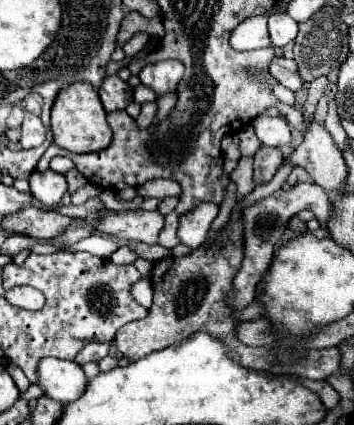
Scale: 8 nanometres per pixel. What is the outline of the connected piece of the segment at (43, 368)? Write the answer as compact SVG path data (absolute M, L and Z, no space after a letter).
M46 357L38 361L36 385L44 391L46 397L68 403L82 395L86 387L86 375L74 361Z

